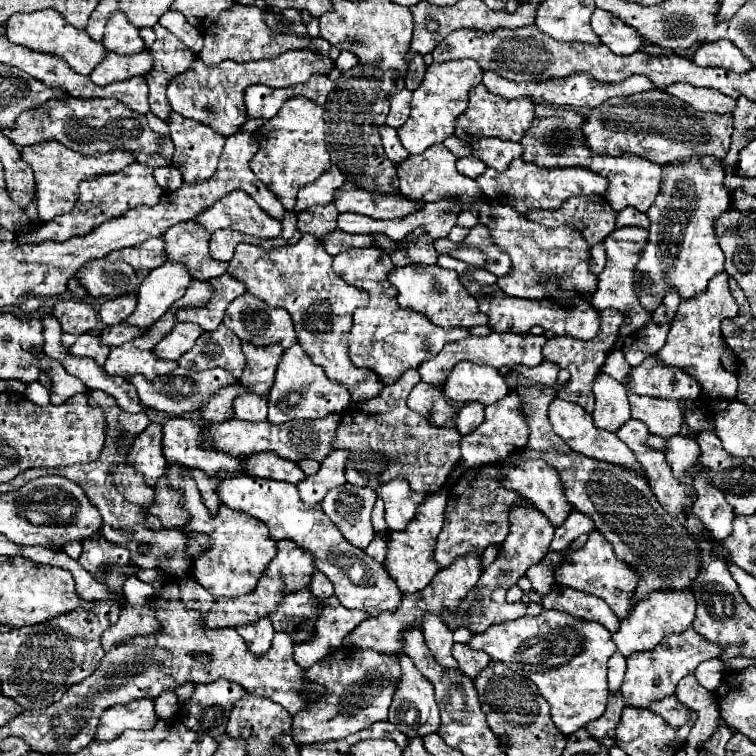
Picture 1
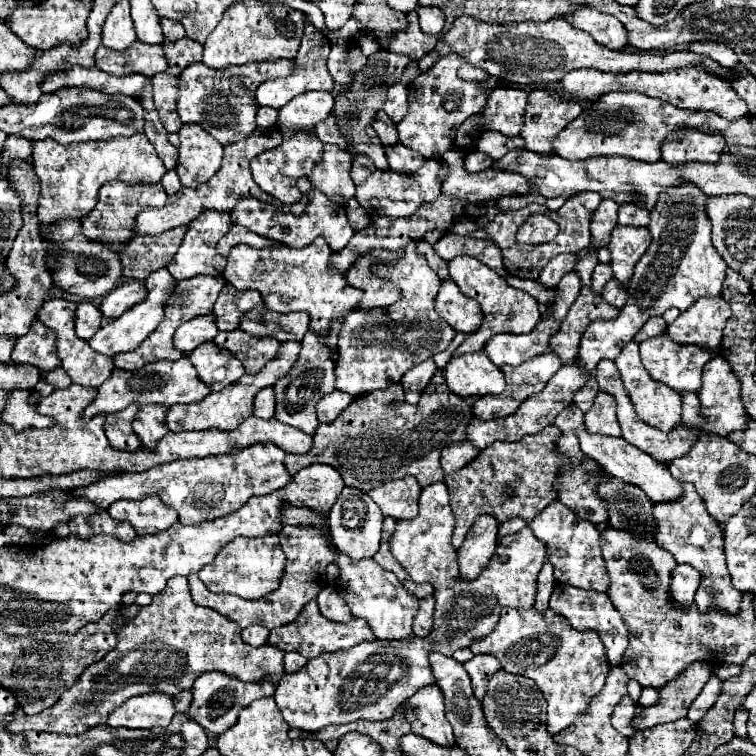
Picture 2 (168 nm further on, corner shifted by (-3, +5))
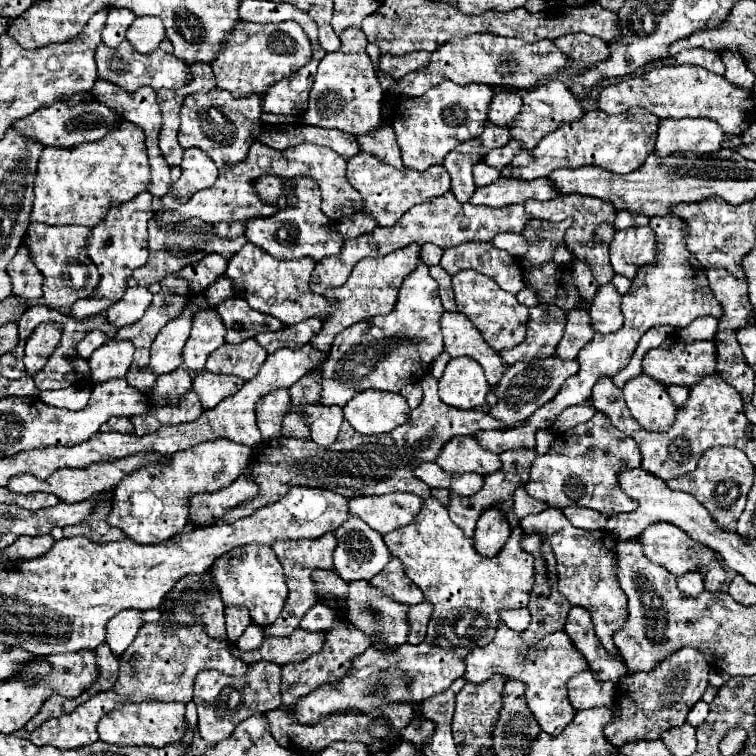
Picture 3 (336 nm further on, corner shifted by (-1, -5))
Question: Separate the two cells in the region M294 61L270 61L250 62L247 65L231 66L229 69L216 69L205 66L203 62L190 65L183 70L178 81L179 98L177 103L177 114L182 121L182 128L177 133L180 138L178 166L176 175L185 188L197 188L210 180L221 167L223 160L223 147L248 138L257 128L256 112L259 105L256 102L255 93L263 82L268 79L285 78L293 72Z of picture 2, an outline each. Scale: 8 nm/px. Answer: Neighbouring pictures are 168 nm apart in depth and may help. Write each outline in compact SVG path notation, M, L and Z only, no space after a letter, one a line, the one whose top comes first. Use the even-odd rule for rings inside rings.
M294 61L250 62L247 65L216 69L203 62L183 70L178 81L177 114L183 124L198 125L216 139L222 147L248 138L257 128L259 105L255 93L268 79L285 78L293 72Z
M183 124L177 134L180 138L180 147L177 148L179 156L178 166L175 168L176 175L178 175L183 187L197 188L200 184L205 184L206 181L210 180L220 169L221 160L223 160L223 147L198 125Z

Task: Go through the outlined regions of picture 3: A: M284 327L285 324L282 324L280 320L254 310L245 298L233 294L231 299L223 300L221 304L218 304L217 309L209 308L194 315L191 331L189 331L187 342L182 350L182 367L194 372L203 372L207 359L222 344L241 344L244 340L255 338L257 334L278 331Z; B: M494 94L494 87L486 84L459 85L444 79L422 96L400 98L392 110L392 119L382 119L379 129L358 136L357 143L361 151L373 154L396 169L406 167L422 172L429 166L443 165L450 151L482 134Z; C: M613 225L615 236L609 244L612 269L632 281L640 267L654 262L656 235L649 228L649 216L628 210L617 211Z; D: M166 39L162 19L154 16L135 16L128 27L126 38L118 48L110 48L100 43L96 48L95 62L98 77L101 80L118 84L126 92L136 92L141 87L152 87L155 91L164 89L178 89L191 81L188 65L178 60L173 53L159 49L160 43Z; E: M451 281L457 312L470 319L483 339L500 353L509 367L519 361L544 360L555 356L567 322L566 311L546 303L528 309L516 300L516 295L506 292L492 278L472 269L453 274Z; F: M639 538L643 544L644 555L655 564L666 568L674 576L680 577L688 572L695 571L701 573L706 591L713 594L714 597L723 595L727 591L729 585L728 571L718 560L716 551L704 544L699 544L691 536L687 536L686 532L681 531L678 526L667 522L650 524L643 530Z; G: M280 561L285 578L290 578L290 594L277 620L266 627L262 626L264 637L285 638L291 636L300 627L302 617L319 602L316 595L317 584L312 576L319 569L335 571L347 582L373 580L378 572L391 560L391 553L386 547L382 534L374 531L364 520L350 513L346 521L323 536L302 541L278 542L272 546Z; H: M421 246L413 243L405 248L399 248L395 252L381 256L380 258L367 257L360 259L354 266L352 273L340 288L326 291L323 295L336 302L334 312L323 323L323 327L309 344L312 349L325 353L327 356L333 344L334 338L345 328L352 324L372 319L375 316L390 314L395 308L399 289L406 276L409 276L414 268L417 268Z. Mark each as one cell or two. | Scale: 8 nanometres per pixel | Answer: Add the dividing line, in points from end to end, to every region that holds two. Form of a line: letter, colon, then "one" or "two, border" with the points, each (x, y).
A: two, border (216, 309), (215, 311), (225, 328), (225, 342)
B: two, border (390, 120), (390, 126), (394, 132), (400, 158), (404, 166)
C: two, border (648, 225), (638, 225), (615, 231)
D: two, border (125, 38), (139, 52), (148, 53), (158, 49)
E: two, border (529, 309), (525, 338), (514, 347), (501, 349), (498, 352)
F: one
G: two, border (333, 531), (333, 536), (336, 540), (336, 545), (332, 552), (334, 569)
H: one

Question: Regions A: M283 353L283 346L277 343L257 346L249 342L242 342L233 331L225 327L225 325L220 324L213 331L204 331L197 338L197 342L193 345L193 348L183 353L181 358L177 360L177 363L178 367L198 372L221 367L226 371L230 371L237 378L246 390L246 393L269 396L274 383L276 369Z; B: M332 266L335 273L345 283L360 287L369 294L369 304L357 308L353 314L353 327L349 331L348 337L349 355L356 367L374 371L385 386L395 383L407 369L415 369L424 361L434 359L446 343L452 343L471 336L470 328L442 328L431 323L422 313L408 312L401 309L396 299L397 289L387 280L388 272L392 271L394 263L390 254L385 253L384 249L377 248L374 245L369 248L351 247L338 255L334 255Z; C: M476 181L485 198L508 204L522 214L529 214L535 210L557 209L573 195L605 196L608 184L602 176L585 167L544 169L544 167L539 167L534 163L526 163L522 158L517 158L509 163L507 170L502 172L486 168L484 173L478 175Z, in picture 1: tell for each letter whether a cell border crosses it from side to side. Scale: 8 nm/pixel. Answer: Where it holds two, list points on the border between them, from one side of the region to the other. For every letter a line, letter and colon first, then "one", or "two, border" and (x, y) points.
A: two, border (242, 342), (241, 350), (245, 357), (245, 363), (239, 380)
B: one
C: one

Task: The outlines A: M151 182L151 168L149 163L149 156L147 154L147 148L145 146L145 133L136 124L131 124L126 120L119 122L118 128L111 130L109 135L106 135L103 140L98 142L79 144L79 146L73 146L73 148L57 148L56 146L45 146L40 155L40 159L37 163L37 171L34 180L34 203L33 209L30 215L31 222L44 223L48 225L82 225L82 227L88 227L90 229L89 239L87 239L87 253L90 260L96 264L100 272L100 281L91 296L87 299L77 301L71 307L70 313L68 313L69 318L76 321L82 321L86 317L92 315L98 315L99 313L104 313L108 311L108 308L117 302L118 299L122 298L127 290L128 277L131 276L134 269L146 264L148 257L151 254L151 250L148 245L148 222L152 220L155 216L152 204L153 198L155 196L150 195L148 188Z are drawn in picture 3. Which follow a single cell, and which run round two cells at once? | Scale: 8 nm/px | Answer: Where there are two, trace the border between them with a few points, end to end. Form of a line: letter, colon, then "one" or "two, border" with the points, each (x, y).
A: two, border (147, 191), (142, 191), (125, 202), (115, 202), (106, 211), (104, 217), (91, 229)

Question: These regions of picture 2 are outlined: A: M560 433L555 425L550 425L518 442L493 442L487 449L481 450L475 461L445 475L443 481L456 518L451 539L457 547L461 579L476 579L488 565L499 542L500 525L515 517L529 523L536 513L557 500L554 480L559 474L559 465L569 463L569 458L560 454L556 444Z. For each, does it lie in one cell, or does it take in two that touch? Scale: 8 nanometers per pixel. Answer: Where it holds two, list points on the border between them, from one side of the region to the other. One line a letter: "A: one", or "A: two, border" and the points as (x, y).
A: two, border (500, 524), (489, 514), (479, 515), (465, 533), (465, 538), (459, 549)

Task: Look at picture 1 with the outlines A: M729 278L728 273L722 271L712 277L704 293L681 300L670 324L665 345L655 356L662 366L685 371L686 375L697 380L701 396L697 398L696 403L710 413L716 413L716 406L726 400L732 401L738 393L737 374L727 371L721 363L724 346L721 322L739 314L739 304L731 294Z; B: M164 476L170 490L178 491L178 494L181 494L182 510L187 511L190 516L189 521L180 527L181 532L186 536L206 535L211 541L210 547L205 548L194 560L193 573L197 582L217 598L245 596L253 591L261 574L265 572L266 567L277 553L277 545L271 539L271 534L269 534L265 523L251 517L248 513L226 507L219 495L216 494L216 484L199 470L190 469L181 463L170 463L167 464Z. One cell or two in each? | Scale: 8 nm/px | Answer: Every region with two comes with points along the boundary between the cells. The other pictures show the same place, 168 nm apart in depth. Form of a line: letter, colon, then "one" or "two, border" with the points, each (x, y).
A: one
B: two, border (190, 469), (189, 472), (196, 483), (202, 501), (213, 512), (217, 510), (221, 501)

